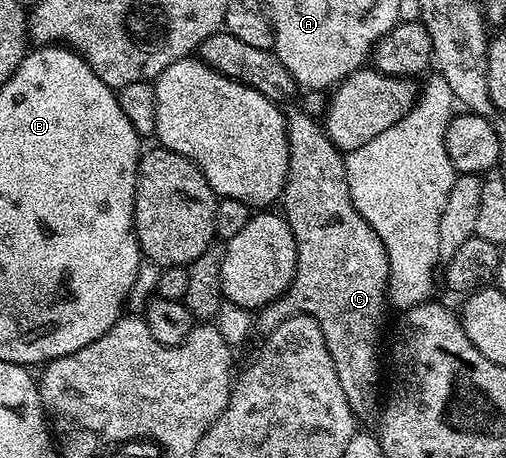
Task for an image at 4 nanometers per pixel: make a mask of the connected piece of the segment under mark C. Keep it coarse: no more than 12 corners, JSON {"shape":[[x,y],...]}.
{"shape":[[285,114],[287,310],[316,319],[348,407],[373,414],[388,255],[343,150]]}

